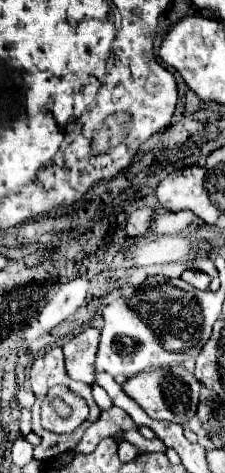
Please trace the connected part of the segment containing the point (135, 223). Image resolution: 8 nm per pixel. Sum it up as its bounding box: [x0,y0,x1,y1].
[126,208,154,236]

